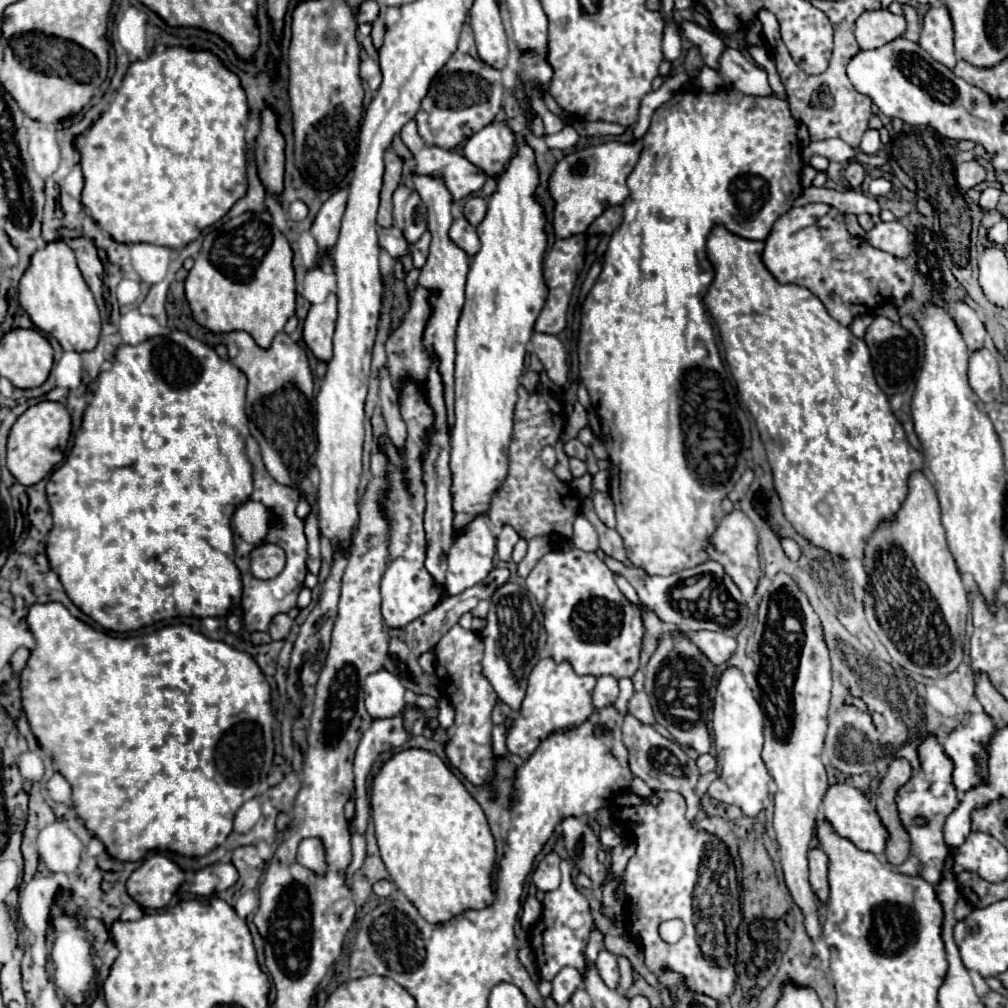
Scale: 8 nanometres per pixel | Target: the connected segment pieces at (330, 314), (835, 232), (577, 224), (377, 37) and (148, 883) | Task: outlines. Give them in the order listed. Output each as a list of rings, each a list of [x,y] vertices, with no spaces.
[[[331,292],[325,302],[313,304],[305,326],[303,326],[303,340],[311,348],[311,352],[329,362],[333,356],[333,328],[337,318],[337,296]]]
[[[805,204],[789,210],[789,214],[783,214],[773,224],[771,234],[765,240],[763,262],[769,268],[769,272],[777,278],[777,282],[809,288],[823,302],[829,316],[843,326],[849,326],[853,318],[859,314],[873,314],[879,306],[893,304],[895,300],[903,300],[911,294],[913,272],[909,270],[907,260],[877,250],[869,246],[869,242],[865,242],[863,238],[851,236],[845,228],[843,214],[827,204]]]
[[[637,140],[635,144],[607,142],[601,146],[573,152],[557,164],[553,176],[549,178],[549,190],[555,200],[553,226],[557,238],[569,238],[587,232],[589,222],[601,216],[603,210],[611,206],[621,206],[625,202],[625,198],[629,196],[627,178],[633,172],[639,154],[641,154],[641,140]]]
[[[379,16],[379,20],[373,22],[373,30],[371,30],[371,40],[373,40],[373,46],[375,50],[379,52],[381,50],[381,44],[383,44],[383,36],[385,36],[385,30],[383,30],[383,16]]]
[[[151,854],[129,876],[129,896],[145,908],[165,908],[183,884],[183,870],[163,854]]]

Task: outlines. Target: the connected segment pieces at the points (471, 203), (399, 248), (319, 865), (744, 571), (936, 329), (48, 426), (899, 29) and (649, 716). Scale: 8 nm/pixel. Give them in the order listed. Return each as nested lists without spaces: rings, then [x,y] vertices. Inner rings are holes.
[[[473,196],[465,202],[465,208],[463,208],[463,214],[465,218],[469,220],[469,224],[477,226],[481,222],[481,218],[485,218],[485,212],[487,212],[487,200],[479,198],[479,196]]]
[[[395,226],[379,230],[379,246],[387,250],[393,258],[401,258],[409,252],[409,244],[405,242],[405,238],[401,238],[401,230],[397,230]]]
[[[305,838],[299,844],[299,854],[297,862],[301,862],[305,868],[313,872],[323,872],[325,870],[325,850],[317,838]]]
[[[733,510],[729,514],[723,516],[723,520],[719,522],[717,530],[707,538],[707,560],[715,560],[719,562],[725,572],[731,576],[731,580],[737,584],[737,588],[745,594],[745,596],[753,596],[755,588],[757,588],[757,580],[759,580],[759,554],[757,554],[757,530],[753,526],[753,522],[747,518],[745,512],[741,510]]]
[[[925,302],[911,316],[925,336],[923,366],[911,400],[915,434],[921,440],[927,468],[935,478],[941,522],[957,568],[959,572],[973,574],[977,588],[993,608],[995,590],[1003,582],[1001,532],[1005,476],[1001,444],[985,412],[985,404],[969,386],[969,348],[953,316],[937,302]]]
[[[39,402],[23,412],[13,424],[7,440],[7,468],[23,486],[35,486],[43,480],[63,458],[71,436],[71,416],[59,402]]]
[[[869,10],[857,18],[855,38],[861,50],[875,50],[903,36],[905,30],[907,22],[903,16],[895,16],[889,10]]]
[[[635,692],[629,700],[629,714],[633,714],[637,720],[641,720],[643,724],[655,724],[653,718],[653,708],[649,702],[649,696],[645,692]]]

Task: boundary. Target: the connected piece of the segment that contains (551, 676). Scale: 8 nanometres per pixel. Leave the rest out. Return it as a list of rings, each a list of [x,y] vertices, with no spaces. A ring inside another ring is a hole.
[[[541,658],[529,676],[525,700],[521,704],[521,710],[517,712],[519,716],[513,720],[511,728],[507,730],[505,740],[509,754],[527,760],[541,744],[541,740],[545,740],[551,732],[581,726],[595,710],[591,704],[591,692],[595,682],[597,682],[595,678],[573,674],[569,662],[557,664],[553,662],[553,658]]]

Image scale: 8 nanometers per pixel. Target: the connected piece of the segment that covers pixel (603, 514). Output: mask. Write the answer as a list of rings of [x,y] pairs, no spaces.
[[[597,492],[593,496],[593,502],[595,502],[595,512],[601,518],[601,522],[607,524],[609,528],[615,528],[615,510],[613,510],[613,500],[609,498],[609,494]]]

